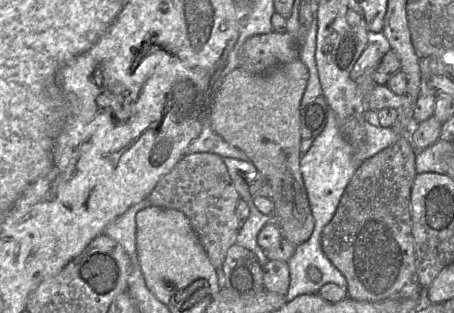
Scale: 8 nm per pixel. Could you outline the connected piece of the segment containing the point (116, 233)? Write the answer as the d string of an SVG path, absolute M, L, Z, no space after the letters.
M148 198L131 206L124 214L119 216L104 229L105 235L118 242L128 254L131 264L132 256L137 256L136 246L136 214L141 209L150 206Z

